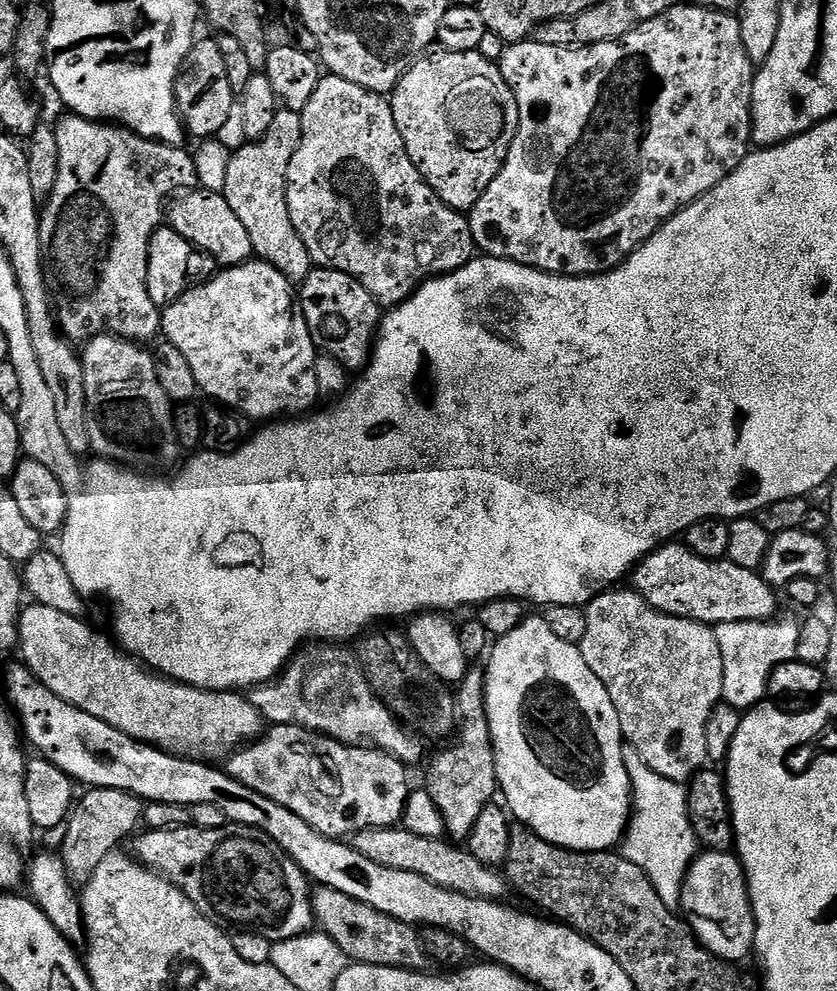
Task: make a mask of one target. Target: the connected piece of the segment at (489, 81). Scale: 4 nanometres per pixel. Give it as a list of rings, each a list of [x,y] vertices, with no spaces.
[[[429,51],[396,83],[396,89],[390,93],[390,103],[406,154],[410,154],[410,162],[414,162],[418,174],[422,174],[430,190],[434,190],[446,206],[456,212],[471,213],[486,186],[498,178],[520,125],[518,102],[506,78],[500,73],[499,63],[482,58],[477,51]]]

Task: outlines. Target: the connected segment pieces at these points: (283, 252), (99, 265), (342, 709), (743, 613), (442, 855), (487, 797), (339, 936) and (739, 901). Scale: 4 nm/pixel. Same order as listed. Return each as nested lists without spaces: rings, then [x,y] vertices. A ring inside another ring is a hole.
[[[281,107],[280,112],[274,114],[270,130],[266,130],[260,140],[244,144],[231,153],[223,190],[226,202],[250,234],[255,255],[293,282],[303,282],[314,267],[306,242],[298,238],[294,222],[290,222],[290,206],[286,202],[290,158],[294,158],[294,150],[298,150],[301,138],[300,113]]]
[[[75,114],[65,115],[61,124],[55,125],[58,138],[58,176],[54,182],[54,190],[48,196],[40,212],[40,242],[46,246],[46,272],[49,289],[54,293],[55,314],[58,327],[69,341],[87,342],[96,336],[105,334],[119,336],[121,340],[133,342],[155,341],[162,332],[162,312],[154,302],[150,302],[150,290],[146,286],[146,270],[148,269],[148,251],[152,236],[165,223],[166,205],[177,194],[185,190],[195,189],[198,185],[198,171],[195,158],[187,147],[174,144],[162,144],[158,140],[147,140],[145,136],[132,132],[127,126],[113,126],[108,122],[87,120]]]
[[[320,642],[315,646],[301,647],[300,651],[288,661],[283,672],[275,680],[261,684],[259,688],[251,689],[250,701],[254,707],[264,715],[269,725],[289,724],[305,728],[308,732],[318,732],[343,744],[355,744],[378,748],[390,754],[395,760],[402,761],[405,766],[413,766],[424,756],[425,745],[409,729],[397,720],[391,710],[374,694],[364,676],[364,669],[360,661],[344,646],[337,646],[332,642]]]
[[[669,542],[655,548],[651,554],[644,557],[630,573],[631,587],[651,608],[678,618],[696,620],[700,624],[715,626],[717,624],[741,624],[749,620],[768,622],[776,612],[777,589],[772,588],[764,580],[759,571],[743,568],[733,560],[707,560],[696,556],[683,542]]]
[[[393,826],[367,828],[351,837],[350,843],[358,850],[358,854],[362,854],[362,858],[370,858],[370,862],[378,862],[378,866],[418,874],[418,878],[426,878],[426,882],[434,882],[434,886],[442,886],[446,890],[466,894],[470,898],[500,902],[505,899],[503,896],[510,892],[505,877],[499,871],[478,862],[474,854],[444,838],[427,840],[410,834],[403,826]]]
[[[469,667],[468,673],[455,685],[454,710],[456,711],[456,745],[440,752],[428,768],[426,791],[444,819],[445,833],[453,841],[467,841],[478,822],[478,814],[493,803],[497,795],[496,755],[490,734],[490,722],[486,714],[486,675],[483,667]]]
[[[317,887],[312,894],[312,914],[315,927],[329,936],[348,955],[349,961],[409,970],[425,967],[424,947],[417,929],[374,910],[374,906],[366,906],[366,902],[346,898],[346,894],[338,894],[338,890]]]
[[[707,850],[701,851],[697,855],[696,859],[692,861],[692,864],[688,868],[688,873],[684,879],[684,889],[680,895],[680,908],[683,911],[688,911],[688,916],[686,915],[687,923],[690,925],[690,931],[700,944],[708,952],[712,952],[720,960],[726,960],[729,962],[740,962],[736,960],[744,960],[747,956],[751,957],[753,955],[756,946],[756,919],[752,913],[752,903],[748,897],[748,879],[744,877],[744,867],[741,866],[739,859],[732,852],[710,852]]]

